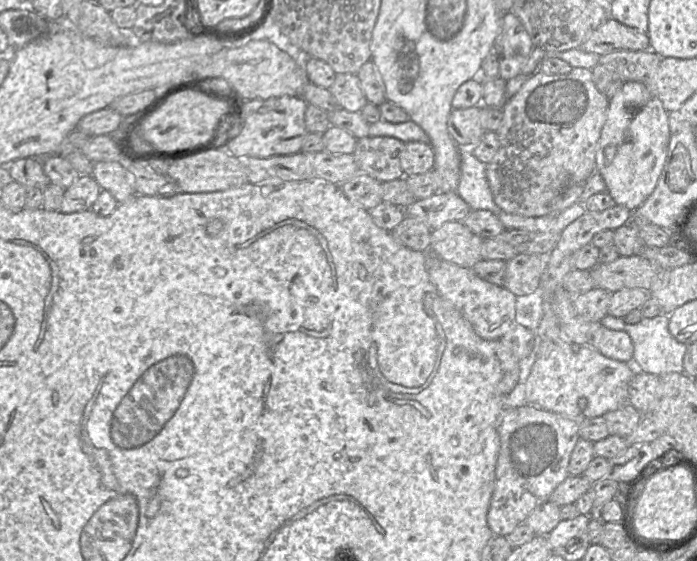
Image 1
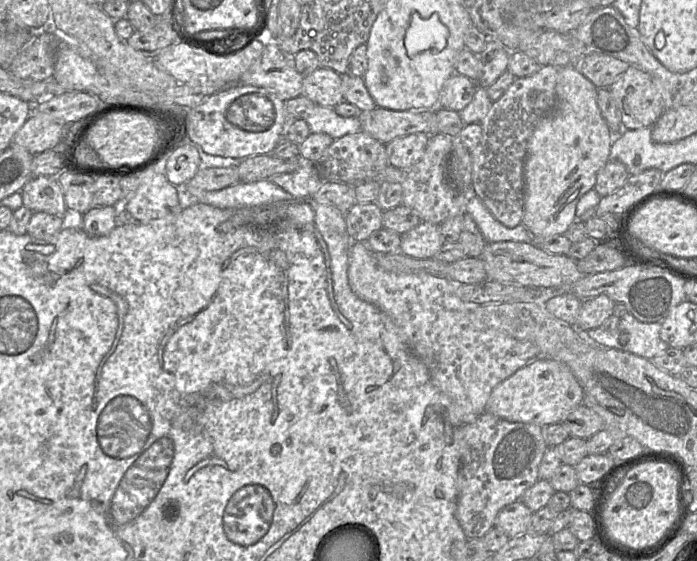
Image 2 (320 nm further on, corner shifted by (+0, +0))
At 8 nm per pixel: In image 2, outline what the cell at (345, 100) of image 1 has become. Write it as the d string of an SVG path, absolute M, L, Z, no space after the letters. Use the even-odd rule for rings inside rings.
M319 67L304 76L301 95L317 105L334 108L344 100L342 75L331 68Z

